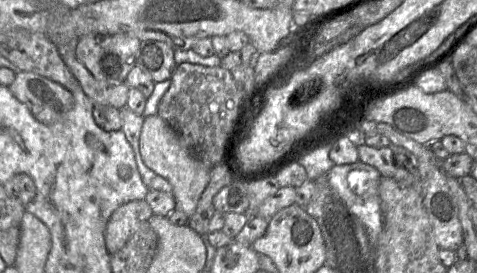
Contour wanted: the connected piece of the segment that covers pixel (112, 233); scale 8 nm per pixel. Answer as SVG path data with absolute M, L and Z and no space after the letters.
M146 200L130 201L116 209L105 229L105 244L108 252L114 254L120 250L152 215L153 211Z

